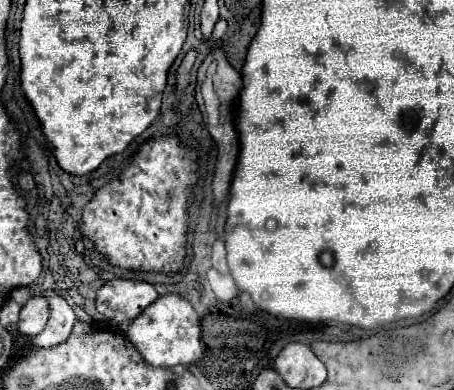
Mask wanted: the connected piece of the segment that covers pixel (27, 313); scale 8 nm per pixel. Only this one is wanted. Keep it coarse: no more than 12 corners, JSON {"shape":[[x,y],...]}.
{"shape":[[30,298],[18,320],[24,336],[36,336],[48,322],[48,302]]}

